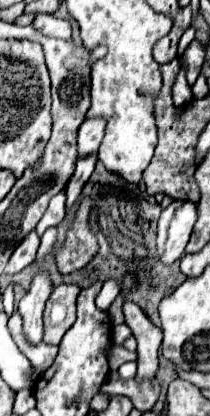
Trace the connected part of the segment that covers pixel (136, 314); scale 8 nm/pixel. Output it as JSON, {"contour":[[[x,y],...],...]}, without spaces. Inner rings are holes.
{"contour":[[[131,300],[125,302],[125,322],[131,326],[137,340],[137,380],[155,380],[159,370],[161,330],[149,316]]]}

